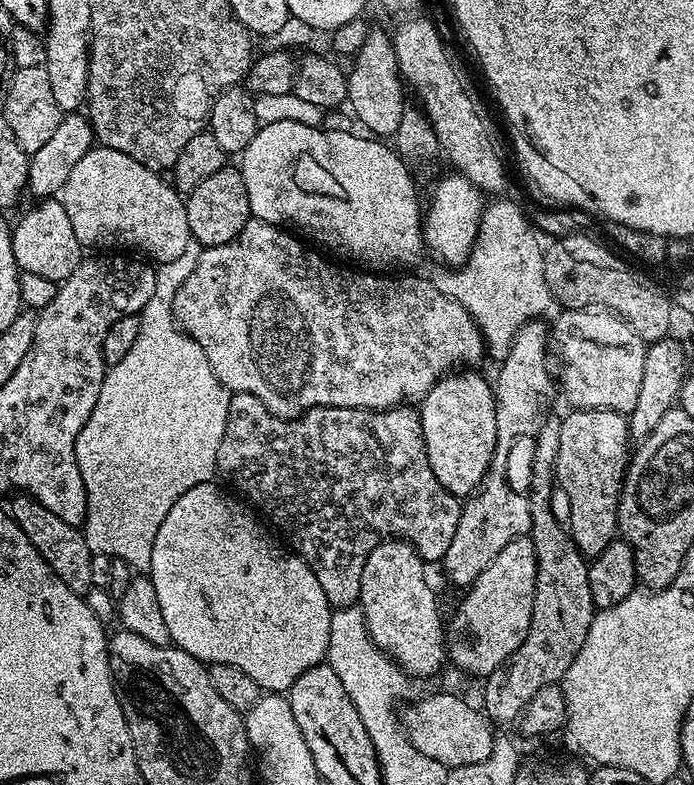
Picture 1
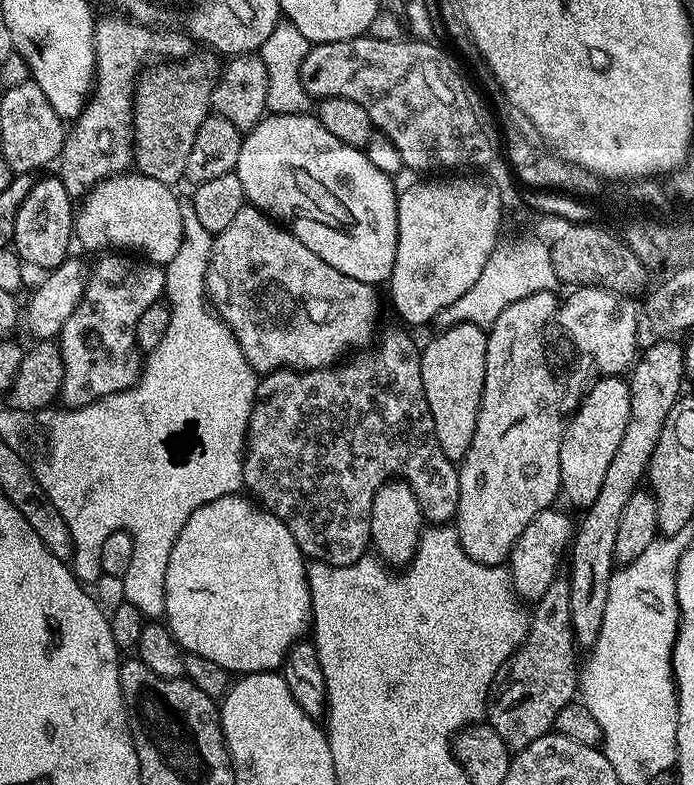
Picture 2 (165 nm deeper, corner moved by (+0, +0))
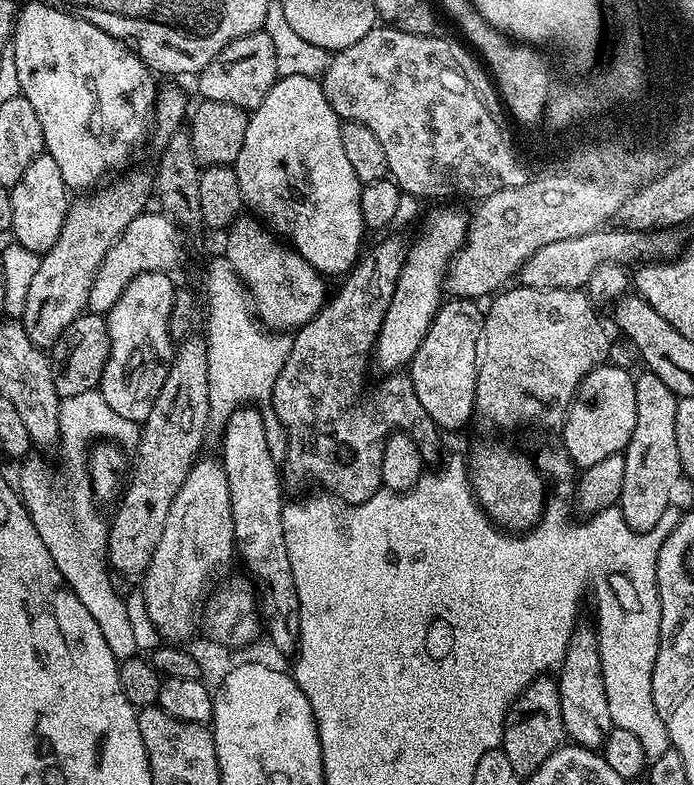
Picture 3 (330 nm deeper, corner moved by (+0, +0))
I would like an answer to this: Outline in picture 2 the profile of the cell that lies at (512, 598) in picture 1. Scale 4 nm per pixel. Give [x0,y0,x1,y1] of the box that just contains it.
[506,506,574,602]

